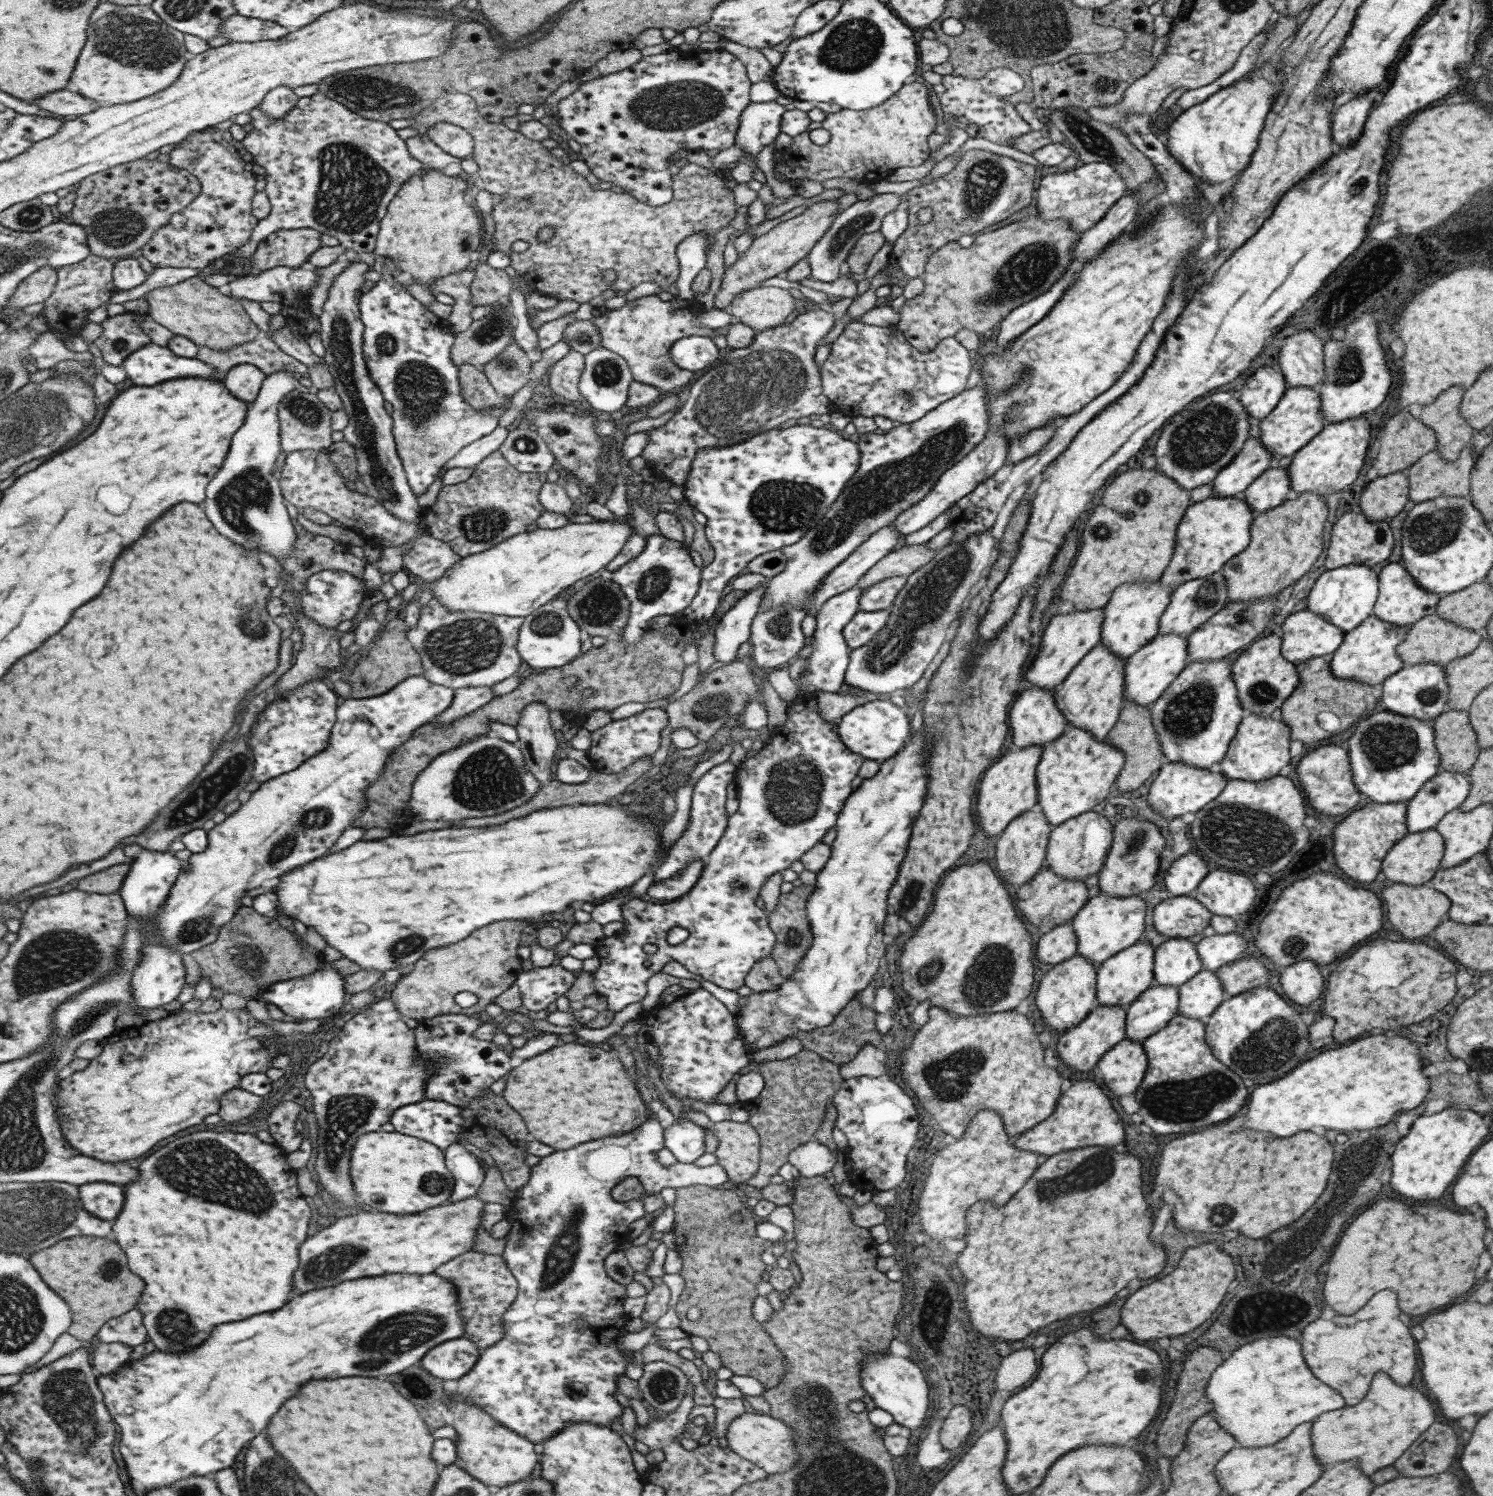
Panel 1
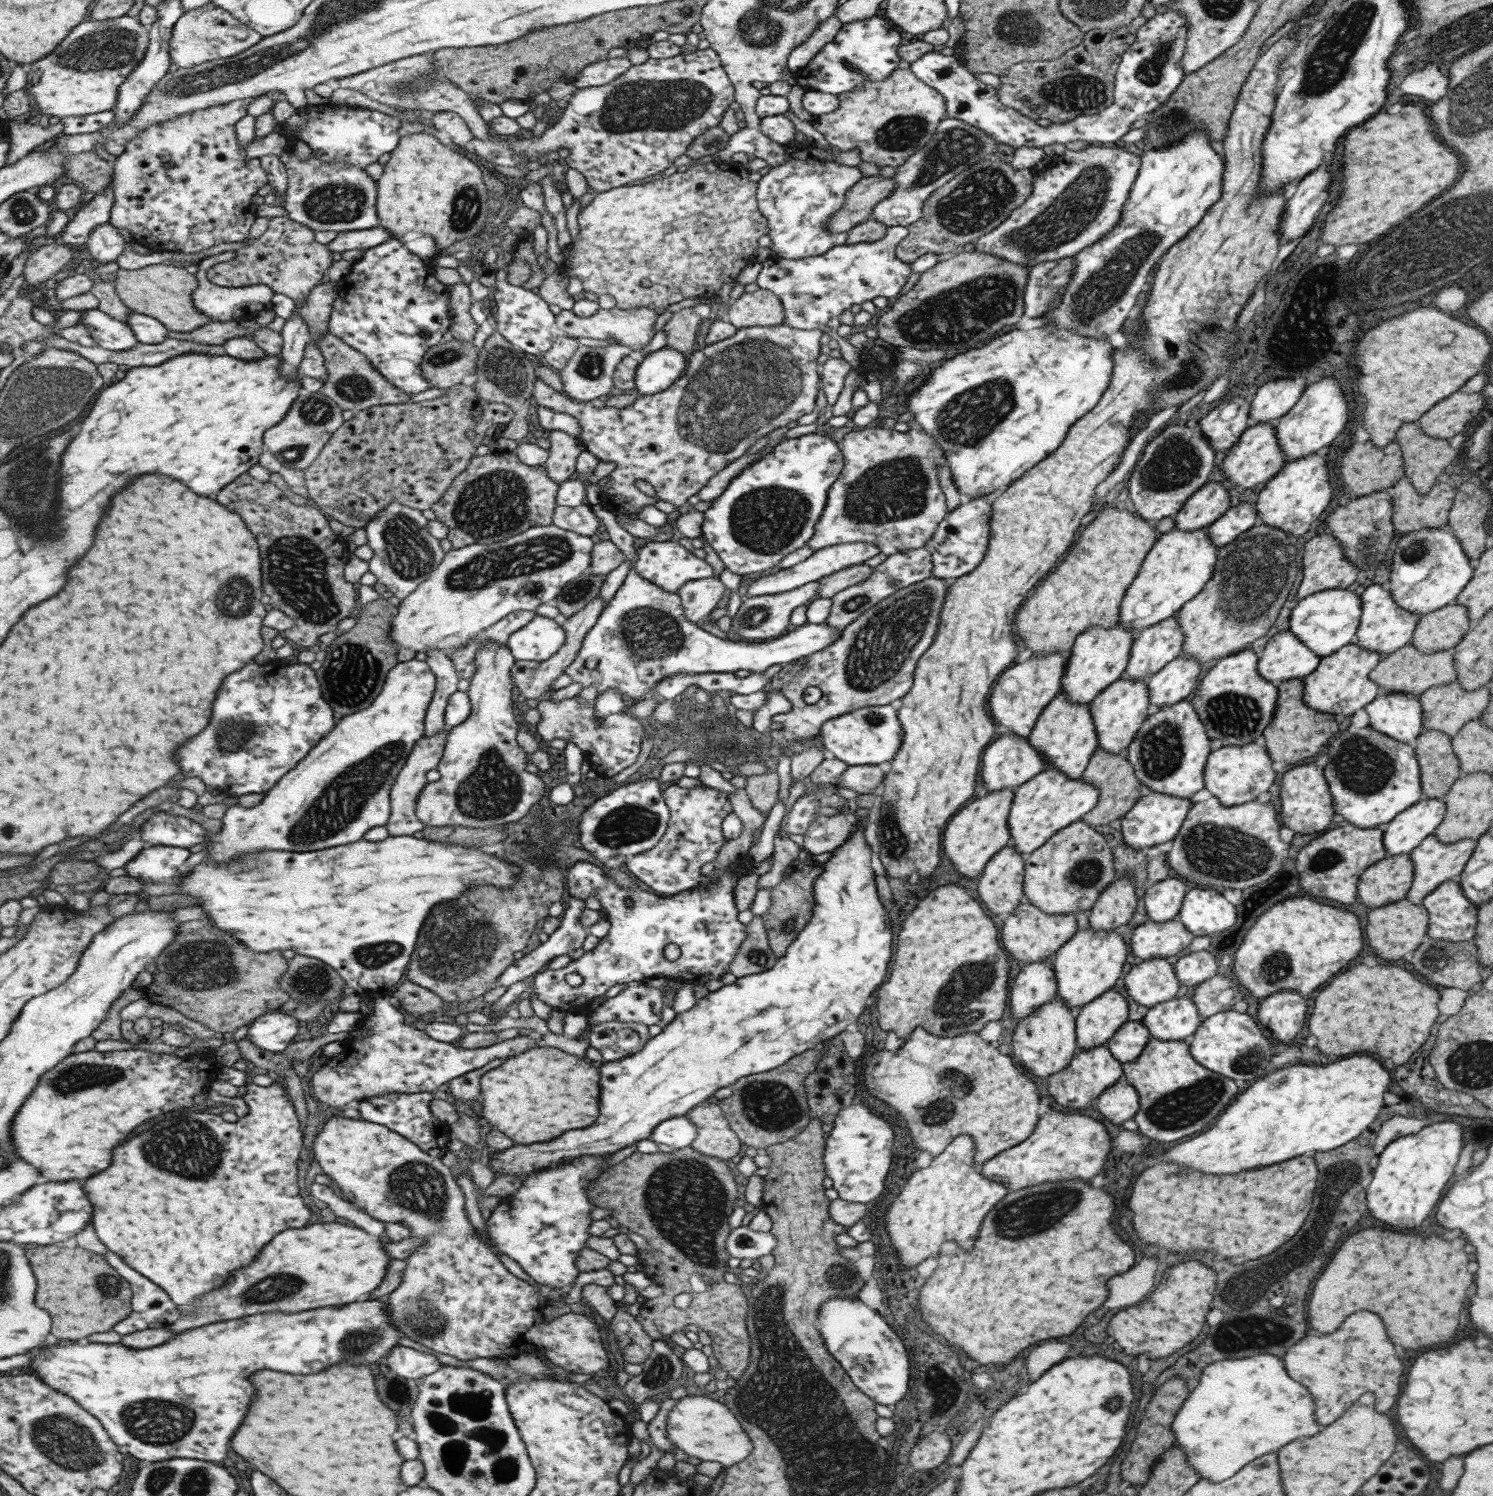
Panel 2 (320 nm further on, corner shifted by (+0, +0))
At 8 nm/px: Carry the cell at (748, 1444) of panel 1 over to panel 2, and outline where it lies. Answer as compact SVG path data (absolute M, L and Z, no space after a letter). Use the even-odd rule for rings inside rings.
M703 1394L685 1395L675 1401L667 1414L665 1436L675 1449L679 1448L687 1456L705 1462L718 1462L723 1469L747 1458L752 1449L751 1441L729 1409Z

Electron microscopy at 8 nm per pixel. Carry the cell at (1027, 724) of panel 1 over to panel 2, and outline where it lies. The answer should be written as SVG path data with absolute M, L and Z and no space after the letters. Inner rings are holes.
M1009 730L985 747L981 755L981 782L987 792L1003 789L1014 790L1017 786L1028 782L1034 775L1039 774L1044 766L1044 758L1039 752L1032 749L1027 738L1017 736Z

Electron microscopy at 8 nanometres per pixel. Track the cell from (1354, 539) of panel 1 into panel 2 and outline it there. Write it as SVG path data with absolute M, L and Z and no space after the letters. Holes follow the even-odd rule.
M1319 532L1319 534L1306 536L1301 547L1301 568L1303 570L1301 570L1301 582L1295 590L1295 598L1297 599L1305 598L1305 596L1328 588L1347 588L1360 573L1361 568L1353 567L1351 563L1345 561L1341 547L1329 534Z

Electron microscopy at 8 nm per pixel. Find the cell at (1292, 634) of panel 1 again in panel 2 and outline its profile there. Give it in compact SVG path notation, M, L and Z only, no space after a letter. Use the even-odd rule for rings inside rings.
M1289 629L1269 639L1259 656L1256 671L1274 684L1291 678L1302 678L1313 672L1320 657L1311 652Z

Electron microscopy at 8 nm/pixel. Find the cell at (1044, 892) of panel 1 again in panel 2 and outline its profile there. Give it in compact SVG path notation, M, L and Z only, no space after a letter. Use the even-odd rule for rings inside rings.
M1021 902L1017 908L1012 910L1011 914L1002 919L1001 947L1012 960L1017 960L1021 964L1030 962L1039 962L1044 958L1050 958L1056 950L1065 944L1076 932L1077 923L1075 923L1074 914L1045 914L1036 906L1028 902Z

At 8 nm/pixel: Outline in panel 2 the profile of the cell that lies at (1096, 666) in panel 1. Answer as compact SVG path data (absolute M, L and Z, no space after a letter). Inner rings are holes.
M1059 690L1041 711L1027 738L1033 750L1039 752L1045 765L1054 766L1069 779L1080 779L1089 757L1098 746L1088 704L1076 704Z

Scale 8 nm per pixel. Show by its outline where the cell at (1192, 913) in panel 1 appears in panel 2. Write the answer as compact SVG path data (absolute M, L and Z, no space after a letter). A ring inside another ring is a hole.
M1177 918L1167 922L1146 920L1133 929L1129 942L1131 954L1141 960L1167 958L1187 947L1194 937Z

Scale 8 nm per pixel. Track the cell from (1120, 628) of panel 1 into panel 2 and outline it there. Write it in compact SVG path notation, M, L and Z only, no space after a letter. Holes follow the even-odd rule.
M1118 623L1106 628L1093 625L1081 632L1070 648L1064 673L1060 678L1060 690L1066 694L1066 698L1076 704L1088 704L1105 687L1122 678L1133 640L1135 639L1131 635L1131 630Z

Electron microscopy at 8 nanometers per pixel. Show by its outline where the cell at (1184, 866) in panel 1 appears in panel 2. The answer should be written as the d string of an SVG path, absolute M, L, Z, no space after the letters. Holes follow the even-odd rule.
M1165 878L1143 887L1143 901L1151 922L1167 922L1176 918L1185 894L1185 883L1179 878Z

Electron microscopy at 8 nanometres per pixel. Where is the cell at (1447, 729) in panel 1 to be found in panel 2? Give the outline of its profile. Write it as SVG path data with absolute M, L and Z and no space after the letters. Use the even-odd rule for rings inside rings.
M1440 730L1419 734L1413 742L1422 798L1442 799L1449 787L1461 776L1459 763L1451 748L1451 737Z

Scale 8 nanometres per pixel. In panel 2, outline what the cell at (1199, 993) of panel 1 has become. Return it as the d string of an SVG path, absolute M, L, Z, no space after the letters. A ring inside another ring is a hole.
M1173 997L1149 1007L1141 1019L1150 1038L1159 1041L1188 1040L1201 1020L1189 997Z

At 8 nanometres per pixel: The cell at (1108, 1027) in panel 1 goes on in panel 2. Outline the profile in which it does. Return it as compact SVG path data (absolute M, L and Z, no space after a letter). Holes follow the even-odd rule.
M1106 1045L1093 1048L1081 1048L1073 1055L1069 1064L1055 1074L1046 1078L1047 1094L1051 1100L1068 1109L1080 1112L1088 1108L1093 1098L1097 1098L1108 1086L1122 1075L1121 1063L1112 1057Z

